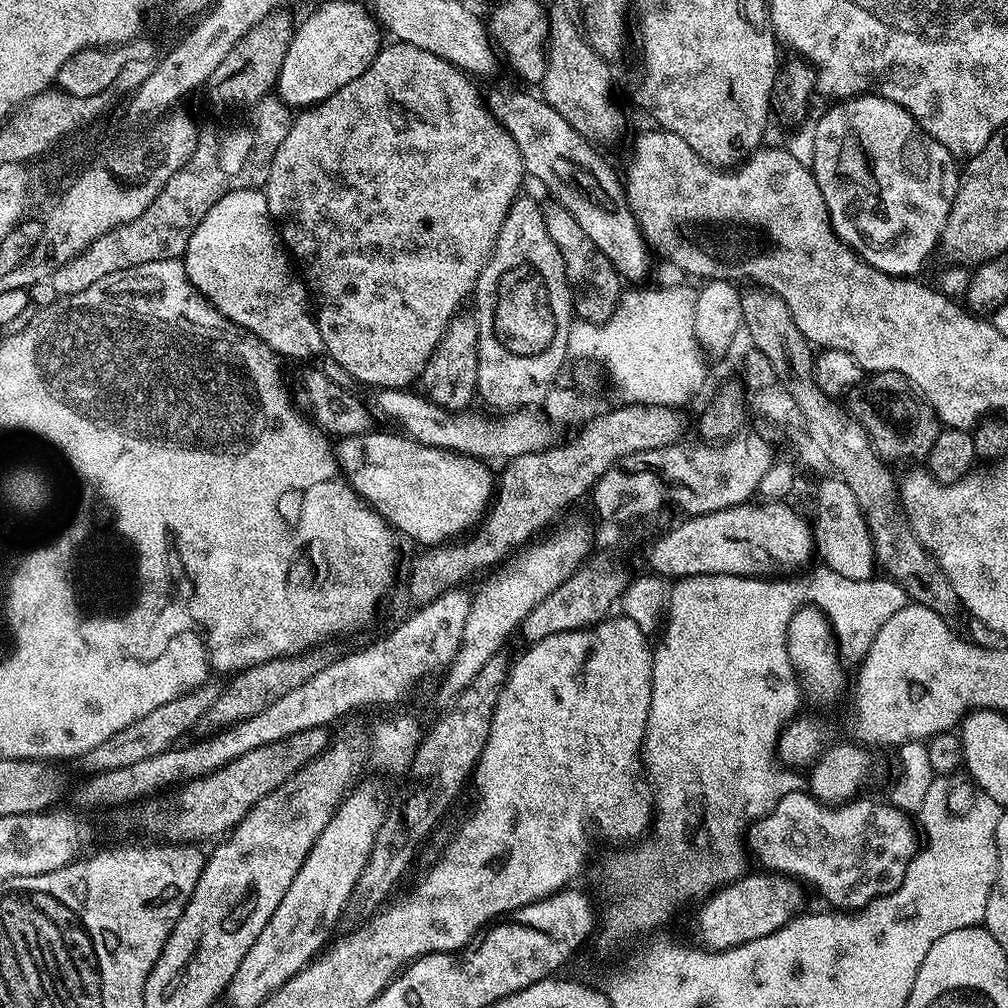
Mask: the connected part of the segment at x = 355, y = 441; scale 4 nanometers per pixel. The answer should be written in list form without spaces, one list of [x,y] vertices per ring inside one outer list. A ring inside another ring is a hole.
[[[373,430],[362,436],[343,437],[335,445],[340,469],[352,488],[385,517],[397,533],[405,532],[410,539],[417,540],[420,546],[439,546],[452,542],[475,529],[484,519],[494,496],[494,472],[492,476],[491,470],[487,468],[489,465],[483,459],[420,444],[407,434],[399,435]]]

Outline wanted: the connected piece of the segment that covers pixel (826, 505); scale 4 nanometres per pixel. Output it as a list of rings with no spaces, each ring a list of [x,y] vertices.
[[[823,479],[816,494],[816,518],[812,520],[813,543],[818,556],[842,578],[850,581],[873,579],[876,572],[874,548],[863,512],[848,484],[836,479]]]

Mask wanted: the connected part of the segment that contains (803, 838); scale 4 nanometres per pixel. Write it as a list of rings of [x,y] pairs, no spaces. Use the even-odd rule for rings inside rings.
[[[803,790],[787,792],[785,796],[776,803],[775,808],[771,809],[767,814],[753,819],[746,829],[747,847],[750,849],[751,855],[753,852],[753,854],[764,863],[761,865],[763,865],[767,871],[791,876],[803,882],[805,885],[813,884],[813,886],[832,903],[829,905],[836,910],[862,909],[866,907],[870,901],[878,899],[879,896],[887,896],[889,892],[892,892],[900,885],[902,878],[906,874],[906,870],[910,866],[910,862],[916,857],[918,851],[918,828],[909,813],[903,812],[903,810],[896,808],[895,805],[889,802],[879,804],[876,800],[860,800],[861,798],[853,798],[835,806],[825,806],[821,801],[817,800],[815,796],[809,794],[807,791],[804,792]]]

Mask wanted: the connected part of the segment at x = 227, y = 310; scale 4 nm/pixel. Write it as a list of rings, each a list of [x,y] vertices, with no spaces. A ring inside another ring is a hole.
[[[261,189],[234,190],[218,198],[218,202],[214,203],[209,213],[192,230],[189,240],[190,246],[182,257],[188,280],[216,311],[234,321],[240,328],[254,333],[263,344],[273,348],[281,357],[308,360],[311,356],[324,352],[320,327],[316,324],[316,316],[310,307],[309,289],[290,263],[289,253],[278,235],[265,193]]]

